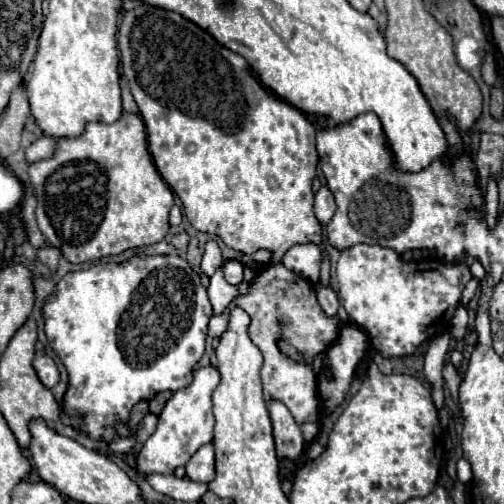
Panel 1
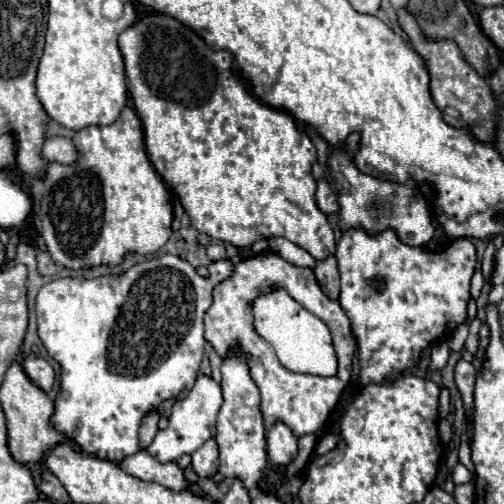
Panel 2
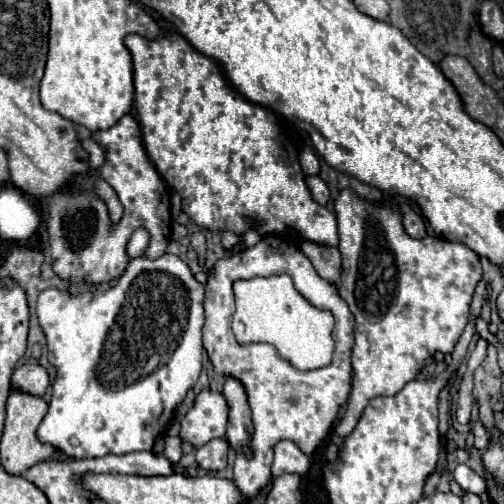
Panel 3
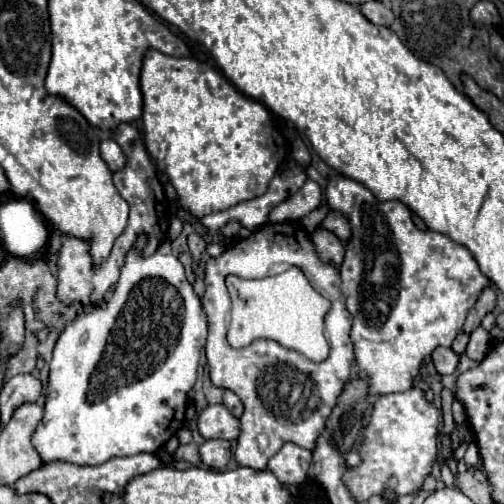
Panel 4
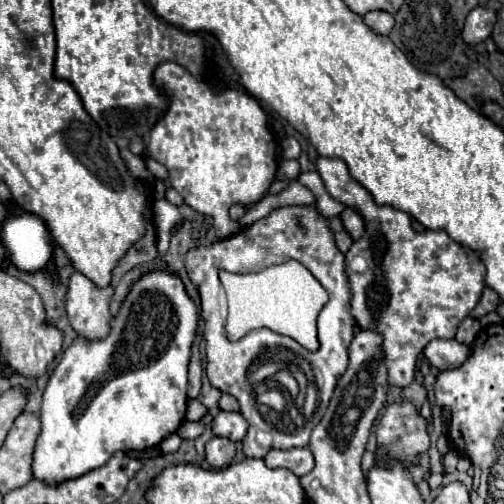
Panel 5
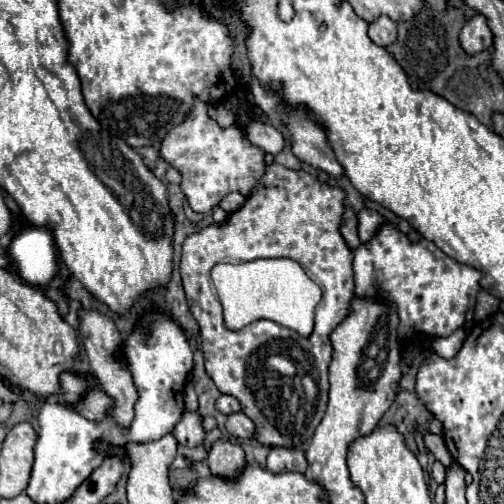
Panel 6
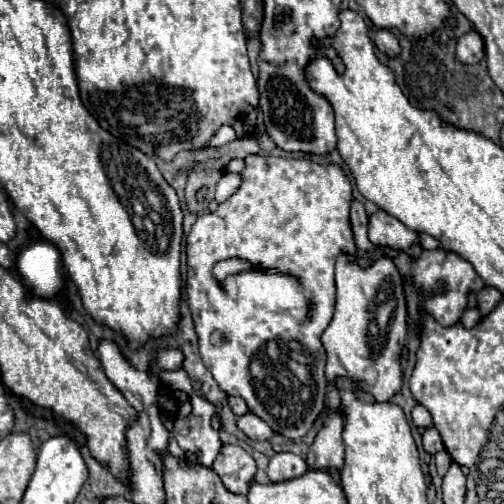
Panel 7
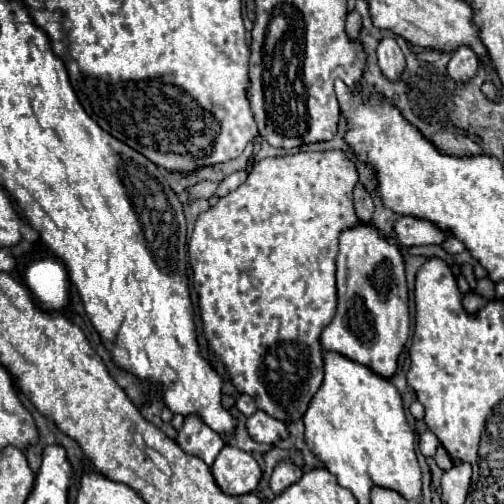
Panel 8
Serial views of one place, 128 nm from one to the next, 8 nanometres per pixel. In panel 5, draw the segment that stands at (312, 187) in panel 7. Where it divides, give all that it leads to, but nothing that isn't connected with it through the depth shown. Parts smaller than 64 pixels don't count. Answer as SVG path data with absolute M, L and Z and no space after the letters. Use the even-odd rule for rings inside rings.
M276 208L268 218L258 220L256 224L252 224L250 228L234 234L232 238L226 240L218 240L212 242L210 246L198 246L192 248L186 254L186 270L190 280L198 286L200 292L200 308L202 308L202 316L206 320L206 374L208 380L214 388L218 388L220 392L232 394L238 402L240 402L240 414L244 416L244 420L248 422L248 434L242 440L242 452L248 458L264 458L268 454L268 450L272 448L294 448L294 446L308 446L310 442L310 434L314 430L314 426L322 420L324 412L328 410L330 398L338 386L340 376L346 372L348 366L348 346L352 342L354 336L354 318L350 314L350 284L346 278L346 270L344 270L344 254L336 248L336 244L332 244L332 232L328 232L328 220L322 218L316 208ZM288 260L297 260L302 262L314 276L316 280L328 290L330 300L328 304L322 308L320 316L318 316L318 340L320 340L320 350L318 352L308 352L306 348L302 348L300 344L296 344L296 340L288 338L288 336L280 336L268 328L260 328L260 330L252 330L248 332L240 342L230 342L224 334L224 324L228 313L227 298L224 295L224 290L220 288L220 280L218 280L218 272L220 270L228 270L233 273L245 273L246 271L260 269L263 264L263 269L281 264ZM262 364L282 364L286 368L266 376L266 378L256 378L256 370ZM290 366L296 366L308 380L306 384L306 396L300 392L298 382L292 378L290 374ZM264 432L268 434L272 440L266 444L258 442L258 434Z

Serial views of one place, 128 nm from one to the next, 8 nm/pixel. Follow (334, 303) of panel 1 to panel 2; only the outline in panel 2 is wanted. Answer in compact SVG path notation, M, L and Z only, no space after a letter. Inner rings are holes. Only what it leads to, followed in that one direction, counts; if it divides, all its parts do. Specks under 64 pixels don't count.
M328 256L328 260L320 260L314 266L314 276L322 288L322 292L330 298L336 300L340 292L340 274L338 274L338 264L334 256Z

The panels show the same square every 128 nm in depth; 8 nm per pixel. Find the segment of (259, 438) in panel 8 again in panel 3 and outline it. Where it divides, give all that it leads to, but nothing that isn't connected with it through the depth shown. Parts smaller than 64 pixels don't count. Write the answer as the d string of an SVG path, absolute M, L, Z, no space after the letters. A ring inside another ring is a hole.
M202 390L180 426L180 440L190 442L194 448L204 446L212 438L226 436L228 406L220 392Z

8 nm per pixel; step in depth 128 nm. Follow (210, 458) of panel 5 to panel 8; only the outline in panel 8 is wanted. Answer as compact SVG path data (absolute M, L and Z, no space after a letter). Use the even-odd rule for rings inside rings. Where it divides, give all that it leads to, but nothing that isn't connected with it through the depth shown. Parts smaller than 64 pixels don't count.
M224 446L222 450L226 452L218 454L212 466L212 474L222 492L232 496L254 492L262 478L262 470L254 456L234 446Z

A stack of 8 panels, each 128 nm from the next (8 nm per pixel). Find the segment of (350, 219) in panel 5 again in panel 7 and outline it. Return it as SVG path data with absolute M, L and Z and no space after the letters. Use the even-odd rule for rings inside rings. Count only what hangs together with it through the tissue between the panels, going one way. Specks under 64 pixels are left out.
M378 210L368 218L368 240L372 244L408 250L412 244L418 242L418 234L400 224L400 220L396 220L388 212Z

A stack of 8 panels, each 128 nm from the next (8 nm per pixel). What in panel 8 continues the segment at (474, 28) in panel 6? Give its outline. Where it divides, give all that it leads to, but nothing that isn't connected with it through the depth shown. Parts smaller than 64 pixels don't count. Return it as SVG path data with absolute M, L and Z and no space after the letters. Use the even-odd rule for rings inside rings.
M460 46L452 52L452 60L448 62L448 74L454 80L468 80L468 76L474 76L480 66L480 60L476 52L470 46Z

